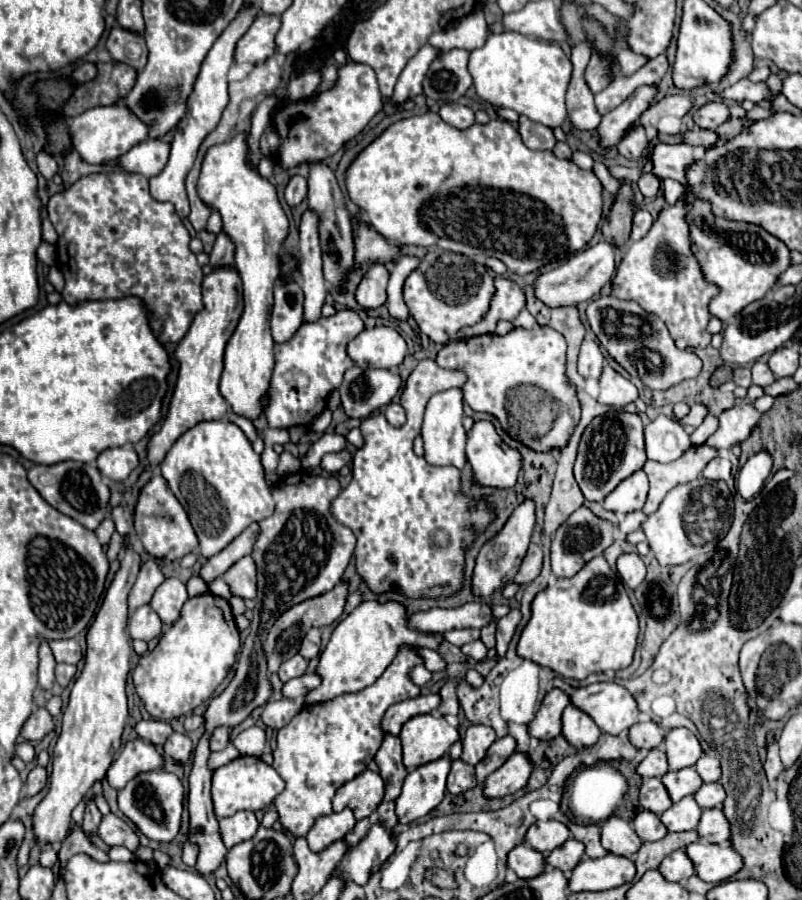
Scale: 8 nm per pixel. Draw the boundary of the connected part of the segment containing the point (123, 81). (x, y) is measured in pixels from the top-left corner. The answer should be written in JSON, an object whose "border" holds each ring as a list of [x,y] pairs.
{"border":[[[111,61],[111,63],[99,63],[97,69],[99,75],[93,81],[83,83],[75,89],[73,97],[63,109],[67,117],[75,117],[97,105],[113,105],[125,99],[125,95],[133,89],[137,81],[137,71],[131,65]]]}

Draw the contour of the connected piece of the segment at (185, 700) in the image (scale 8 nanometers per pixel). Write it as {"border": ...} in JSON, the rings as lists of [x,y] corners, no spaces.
{"border":[[[211,593],[191,597],[183,605],[181,617],[161,635],[157,647],[139,659],[133,671],[135,689],[147,713],[161,721],[191,715],[193,709],[209,699],[227,677],[239,645],[239,629],[229,601]]]}

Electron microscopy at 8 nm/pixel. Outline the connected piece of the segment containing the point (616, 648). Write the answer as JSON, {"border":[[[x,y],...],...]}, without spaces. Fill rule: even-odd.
{"border":[[[593,557],[585,567],[571,579],[557,579],[545,591],[541,591],[531,605],[531,621],[521,633],[517,655],[535,661],[541,667],[549,667],[555,673],[569,679],[585,679],[599,671],[619,671],[631,665],[637,643],[639,623],[637,613],[627,597],[623,581],[609,569],[605,557]]]}

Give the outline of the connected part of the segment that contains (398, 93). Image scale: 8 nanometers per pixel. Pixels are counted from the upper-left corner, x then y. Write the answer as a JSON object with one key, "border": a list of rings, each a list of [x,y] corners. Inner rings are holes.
{"border":[[[425,45],[419,49],[419,53],[405,65],[405,69],[401,71],[399,79],[397,79],[397,85],[395,85],[395,93],[391,97],[391,101],[395,105],[401,105],[403,101],[411,99],[411,97],[417,97],[423,93],[423,87],[421,87],[421,81],[431,65],[431,61],[437,57],[439,53],[431,47],[431,45]]]}

